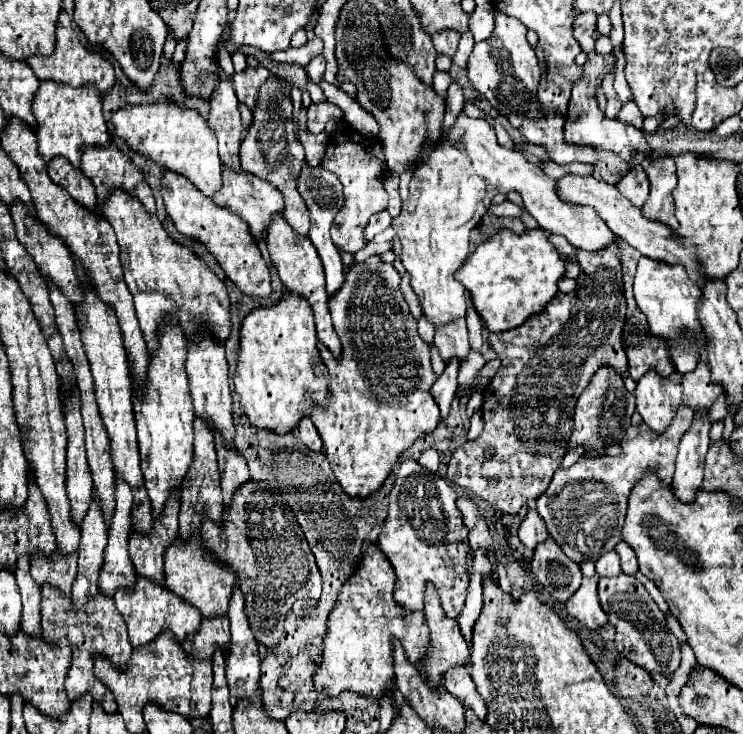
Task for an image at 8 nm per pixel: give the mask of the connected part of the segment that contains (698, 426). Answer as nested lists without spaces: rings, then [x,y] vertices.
[[[696,415],[692,429],[682,437],[676,457],[676,473],[672,479],[672,493],[678,501],[692,503],[704,477],[704,459],[708,453],[708,417]]]

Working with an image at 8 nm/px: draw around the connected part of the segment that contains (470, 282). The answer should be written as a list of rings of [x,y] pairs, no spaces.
[[[504,229],[504,233],[496,233],[492,241],[480,243],[476,251],[464,261],[464,265],[454,273],[456,281],[460,281],[472,295],[472,303],[490,333],[510,331],[520,327],[528,317],[544,313],[548,301],[558,293],[558,279],[564,275],[566,267],[556,247],[548,241],[548,235],[550,233],[544,229],[528,229],[524,235],[516,237],[516,233],[508,233]]]

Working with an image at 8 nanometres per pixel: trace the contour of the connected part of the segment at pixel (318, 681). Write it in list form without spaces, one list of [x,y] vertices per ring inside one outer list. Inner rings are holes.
[[[368,545],[360,569],[346,581],[340,593],[340,605],[332,611],[332,635],[324,637],[322,665],[314,675],[314,687],[326,697],[338,697],[344,691],[358,693],[376,703],[384,695],[394,691],[394,669],[392,669],[392,641],[400,639],[406,657],[412,665],[420,665],[426,659],[428,649],[428,625],[424,613],[404,613],[400,605],[392,601],[396,575],[384,553]]]

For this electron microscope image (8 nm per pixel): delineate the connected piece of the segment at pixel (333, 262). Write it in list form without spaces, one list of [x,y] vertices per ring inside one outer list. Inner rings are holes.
[[[302,167],[302,173],[300,173],[300,181],[298,181],[298,191],[300,195],[304,197],[306,205],[308,205],[308,211],[310,211],[310,219],[312,219],[312,227],[310,227],[310,241],[312,245],[316,247],[322,263],[324,263],[324,271],[326,271],[326,289],[328,289],[328,295],[332,297],[334,293],[338,293],[338,289],[342,287],[344,283],[344,265],[342,265],[342,257],[338,253],[338,249],[332,245],[332,239],[330,239],[330,227],[332,227],[332,221],[338,213],[338,209],[342,207],[342,189],[340,189],[340,181],[336,181],[336,175],[328,173],[326,169],[320,169],[320,167]]]

